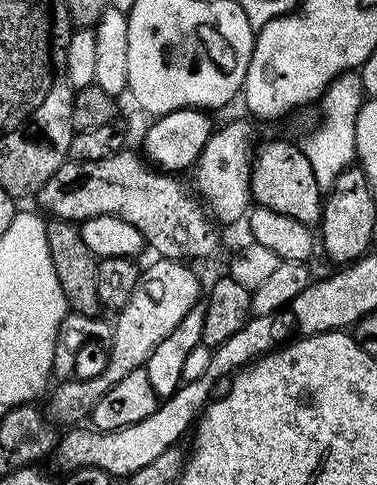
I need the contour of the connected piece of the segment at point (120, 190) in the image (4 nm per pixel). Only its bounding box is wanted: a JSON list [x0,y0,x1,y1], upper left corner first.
[36,151,218,261]

